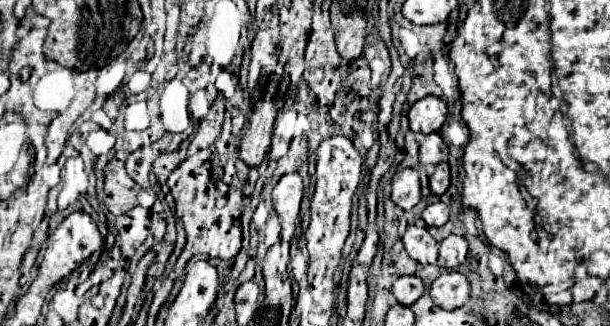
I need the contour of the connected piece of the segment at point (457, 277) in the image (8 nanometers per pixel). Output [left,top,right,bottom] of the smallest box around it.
[430,271,470,309]

